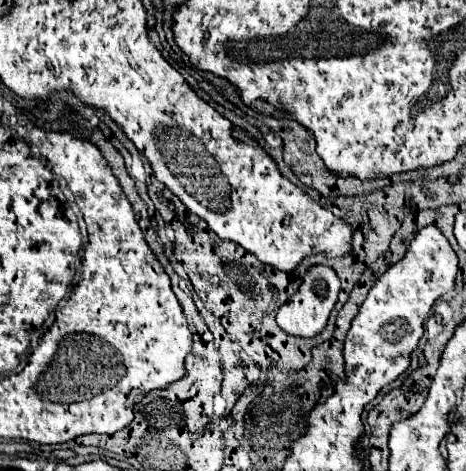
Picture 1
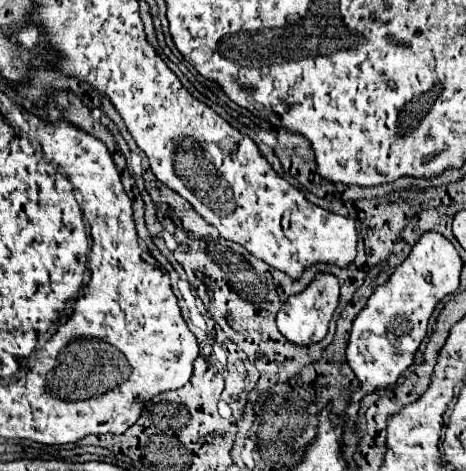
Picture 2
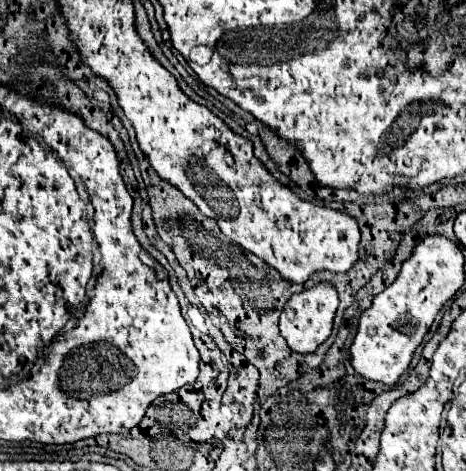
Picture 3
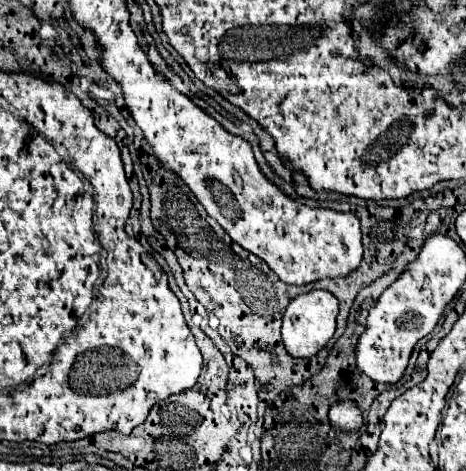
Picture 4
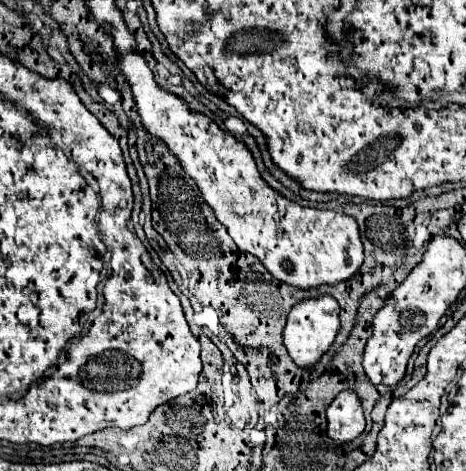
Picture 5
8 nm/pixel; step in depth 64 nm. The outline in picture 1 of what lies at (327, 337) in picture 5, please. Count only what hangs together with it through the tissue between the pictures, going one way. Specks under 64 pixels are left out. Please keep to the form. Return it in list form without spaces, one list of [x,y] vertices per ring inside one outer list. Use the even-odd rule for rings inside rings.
[[[322,264],[310,266],[298,292],[286,304],[280,306],[280,312],[276,316],[278,326],[292,336],[304,336],[304,338],[316,336],[326,326],[326,320],[338,300],[338,292],[340,292],[340,280],[332,268],[322,266]]]

